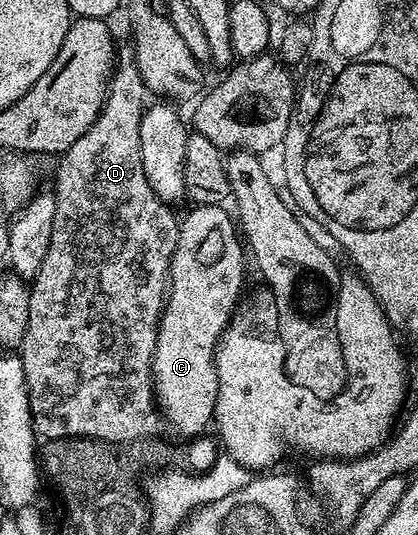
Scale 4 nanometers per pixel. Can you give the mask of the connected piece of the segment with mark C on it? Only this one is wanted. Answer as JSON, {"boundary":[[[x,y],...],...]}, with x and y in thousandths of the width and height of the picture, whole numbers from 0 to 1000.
{"boundary":[[[469,385],[455,387],[457,394],[447,402],[435,402],[428,426],[428,447],[419,458],[419,469],[409,480],[409,510],[404,514],[404,540],[400,546],[400,568],[390,574],[390,589],[380,600],[380,619],[376,621],[376,643],[371,645],[371,664],[361,682],[361,705],[371,716],[371,740],[388,772],[431,804],[438,815],[476,815],[488,809],[486,804],[507,794],[514,779],[514,750],[519,748],[519,688],[514,686],[514,650],[524,645],[524,630],[543,615],[543,604],[553,600],[555,587],[567,578],[567,566],[574,563],[581,542],[581,475],[586,482],[586,460],[577,450],[574,432],[567,428],[567,415],[560,406],[541,400],[533,385]]]}

